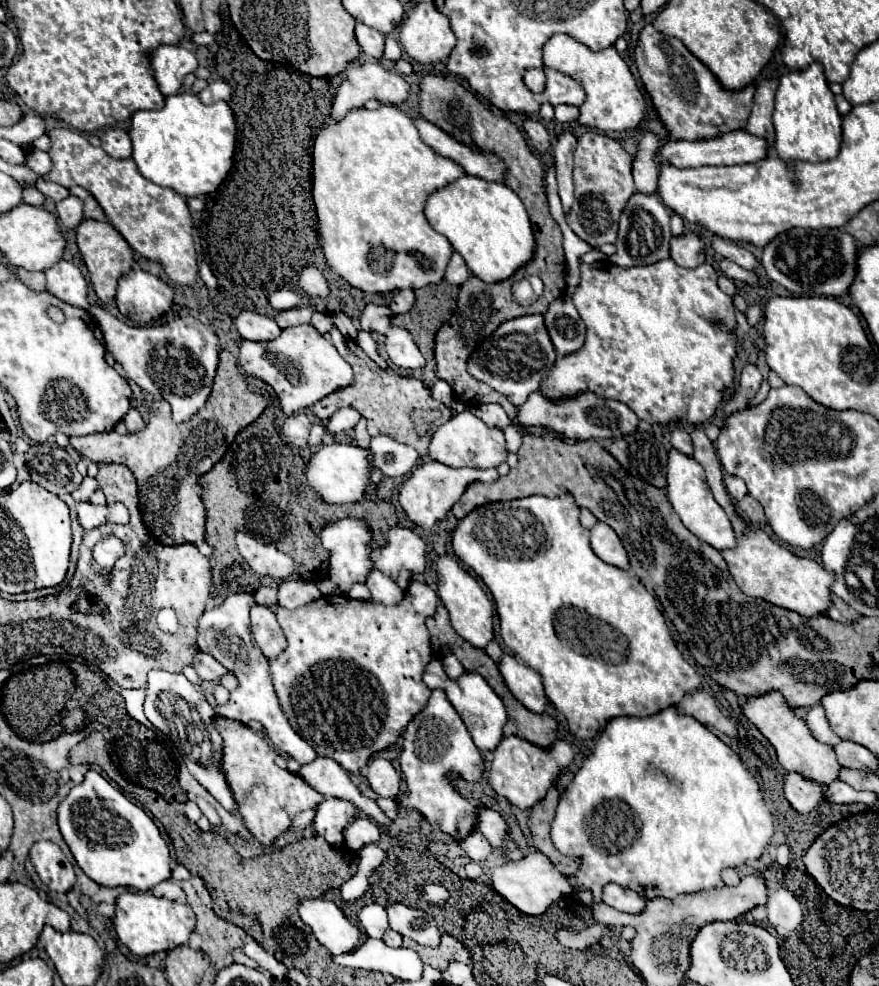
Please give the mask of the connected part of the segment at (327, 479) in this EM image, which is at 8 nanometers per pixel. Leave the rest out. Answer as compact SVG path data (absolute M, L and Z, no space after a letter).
M331 443L319 447L319 451L307 463L307 479L315 493L329 503L359 503L367 499L367 485L373 481L377 487L383 483L383 473L371 465L373 455L353 443Z

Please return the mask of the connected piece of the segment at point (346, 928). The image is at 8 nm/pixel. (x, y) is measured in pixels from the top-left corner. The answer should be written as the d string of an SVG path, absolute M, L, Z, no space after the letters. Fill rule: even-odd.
M323 897L303 901L299 905L299 915L303 923L311 927L317 941L331 953L347 953L355 949L359 941L359 931L333 903Z

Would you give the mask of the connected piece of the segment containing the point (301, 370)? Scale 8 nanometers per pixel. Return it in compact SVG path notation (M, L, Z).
M313 325L283 329L273 341L239 341L239 363L255 379L273 387L285 415L313 407L319 399L353 385L353 369L339 355L331 339L321 335Z

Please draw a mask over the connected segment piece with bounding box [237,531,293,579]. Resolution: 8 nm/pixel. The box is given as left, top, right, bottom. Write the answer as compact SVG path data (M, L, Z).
M237 531L237 549L243 559L259 573L285 579L293 573L293 559L273 545L267 545L247 531Z

